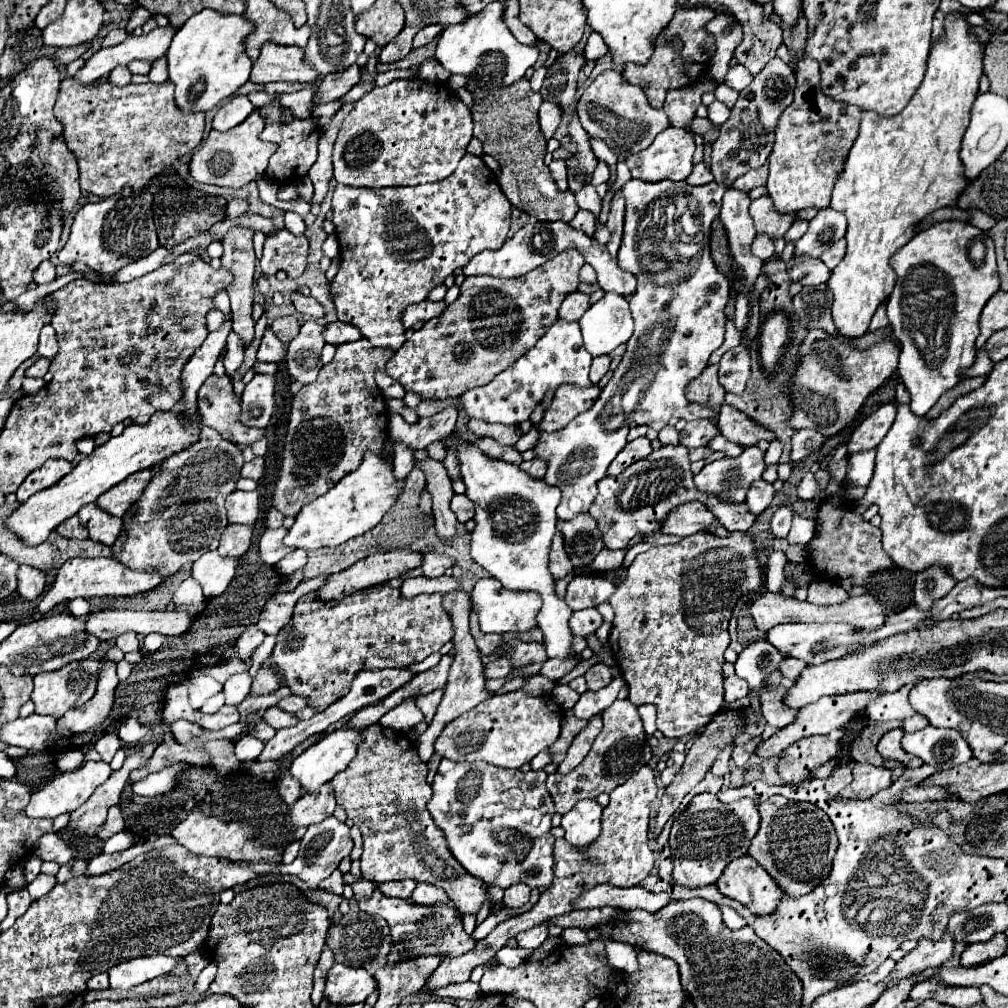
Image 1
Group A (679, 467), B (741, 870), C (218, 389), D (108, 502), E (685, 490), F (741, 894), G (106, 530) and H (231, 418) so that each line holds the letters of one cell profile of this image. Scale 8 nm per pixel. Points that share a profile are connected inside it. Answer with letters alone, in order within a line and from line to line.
A E
B F
C H
D
G

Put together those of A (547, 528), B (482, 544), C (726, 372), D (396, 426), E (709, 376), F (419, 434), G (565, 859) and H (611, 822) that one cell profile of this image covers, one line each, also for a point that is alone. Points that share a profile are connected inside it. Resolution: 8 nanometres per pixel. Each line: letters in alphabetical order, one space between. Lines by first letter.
A B
C
D F
E
G H

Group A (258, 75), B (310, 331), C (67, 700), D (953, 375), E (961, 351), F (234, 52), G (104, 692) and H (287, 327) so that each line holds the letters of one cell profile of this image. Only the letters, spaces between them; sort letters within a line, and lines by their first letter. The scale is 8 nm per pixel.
A
B
C
D E
F
G
H

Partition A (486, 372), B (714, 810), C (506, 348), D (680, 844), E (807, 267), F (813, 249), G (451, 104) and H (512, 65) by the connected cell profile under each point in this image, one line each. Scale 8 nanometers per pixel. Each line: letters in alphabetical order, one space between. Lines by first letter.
A C
B D
E
F
G
H

